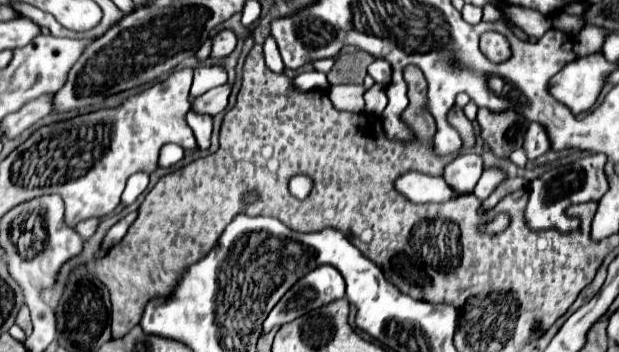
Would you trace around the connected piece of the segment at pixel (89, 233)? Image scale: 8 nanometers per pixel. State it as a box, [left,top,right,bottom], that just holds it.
[75,219,99,239]

